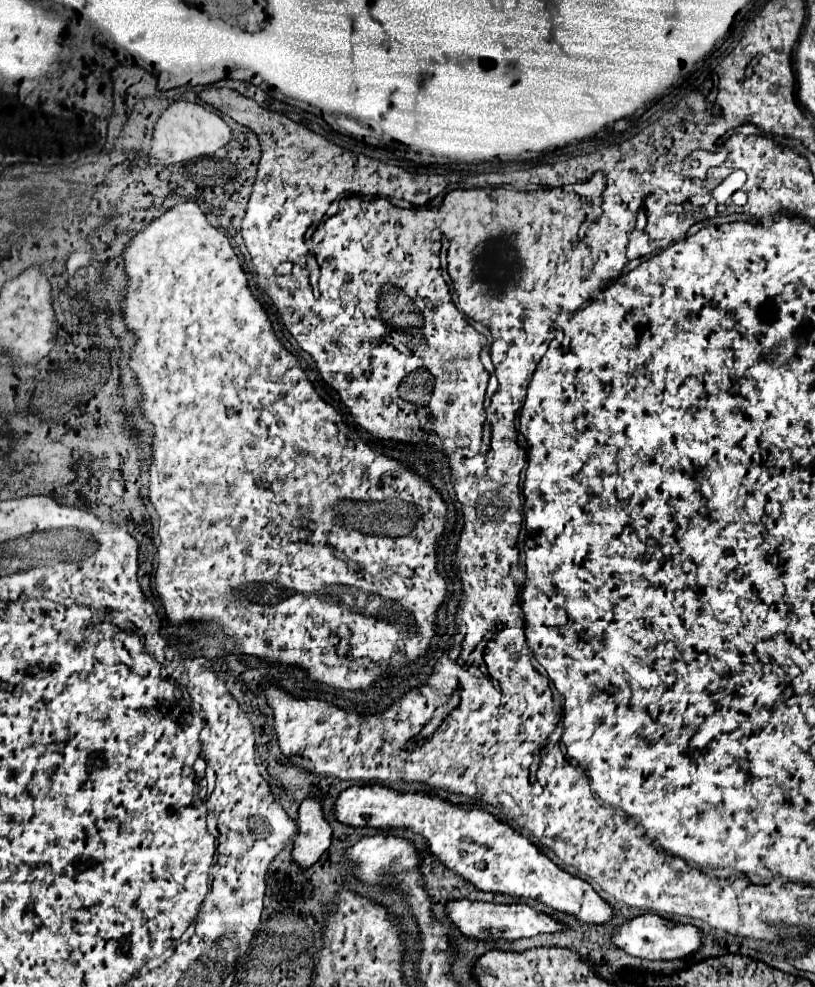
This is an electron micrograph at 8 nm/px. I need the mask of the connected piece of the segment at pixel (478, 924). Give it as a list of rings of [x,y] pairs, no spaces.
[[[456,900],[446,906],[450,920],[460,928],[462,934],[474,936],[478,940],[484,938],[504,938],[504,940],[518,940],[530,938],[538,934],[554,934],[562,932],[566,926],[556,918],[530,908],[528,904],[488,904],[488,902],[470,902],[470,900]]]

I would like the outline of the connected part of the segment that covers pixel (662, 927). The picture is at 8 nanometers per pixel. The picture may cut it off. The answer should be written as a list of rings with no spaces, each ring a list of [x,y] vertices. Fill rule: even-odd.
[[[642,914],[630,922],[624,922],[622,926],[614,926],[610,940],[616,948],[620,948],[630,956],[648,958],[648,960],[676,960],[676,958],[686,958],[700,948],[702,932],[690,924],[678,924],[660,918],[656,914]]]

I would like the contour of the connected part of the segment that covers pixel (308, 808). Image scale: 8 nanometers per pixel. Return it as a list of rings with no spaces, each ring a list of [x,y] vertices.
[[[310,796],[302,800],[298,810],[298,834],[294,840],[292,860],[302,868],[312,866],[332,840],[332,828],[324,818],[322,804],[322,796]]]

